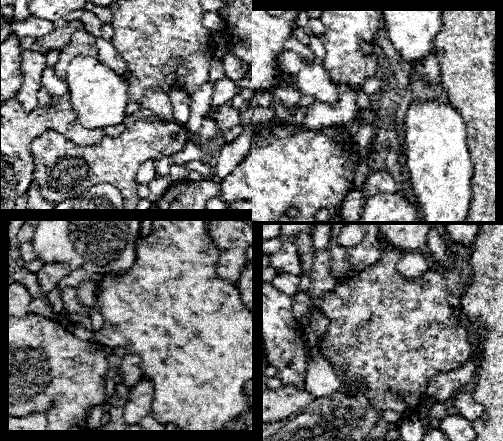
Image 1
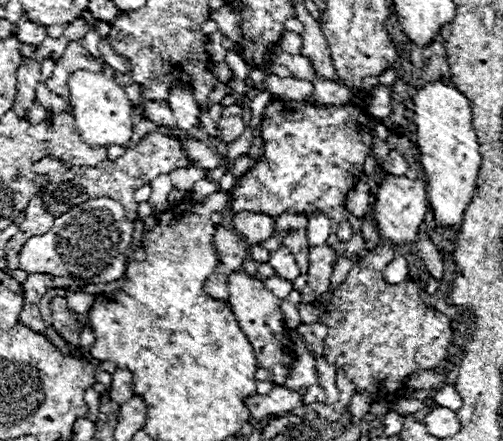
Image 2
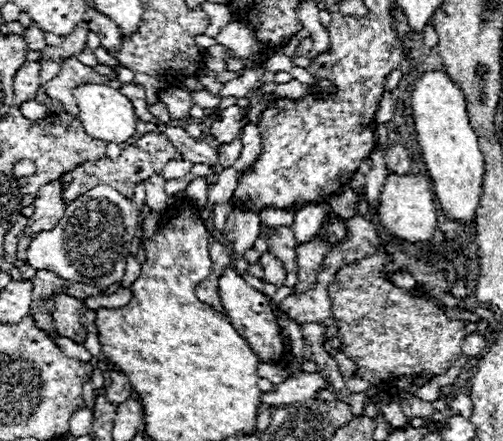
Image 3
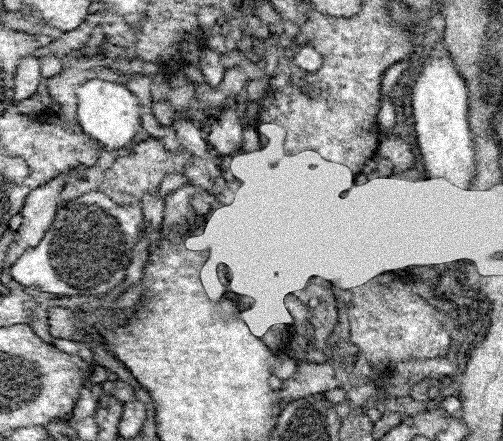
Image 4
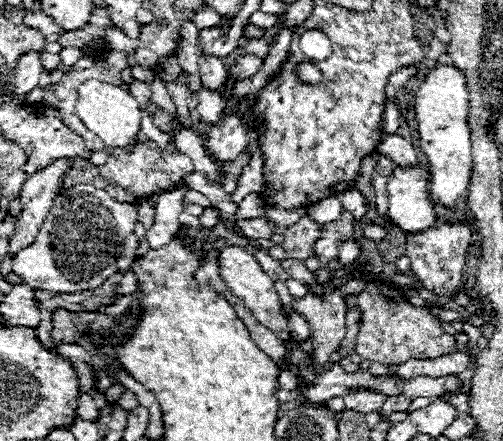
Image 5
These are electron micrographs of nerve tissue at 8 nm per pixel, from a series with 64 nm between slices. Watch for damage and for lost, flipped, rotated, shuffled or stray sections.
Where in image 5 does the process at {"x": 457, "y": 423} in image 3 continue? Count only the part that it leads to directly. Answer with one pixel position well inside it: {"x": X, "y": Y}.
{"x": 464, "y": 425}

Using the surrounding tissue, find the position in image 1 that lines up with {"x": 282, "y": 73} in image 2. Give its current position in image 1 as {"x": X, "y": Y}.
{"x": 273, "y": 90}

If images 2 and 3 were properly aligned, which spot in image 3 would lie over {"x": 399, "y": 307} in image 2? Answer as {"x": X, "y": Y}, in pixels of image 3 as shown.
{"x": 410, "y": 309}

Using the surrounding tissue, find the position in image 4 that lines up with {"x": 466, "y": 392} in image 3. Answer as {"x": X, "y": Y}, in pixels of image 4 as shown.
{"x": 454, "y": 392}

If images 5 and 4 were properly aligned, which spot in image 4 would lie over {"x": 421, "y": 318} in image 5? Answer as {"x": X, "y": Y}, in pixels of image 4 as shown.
{"x": 417, "y": 309}

